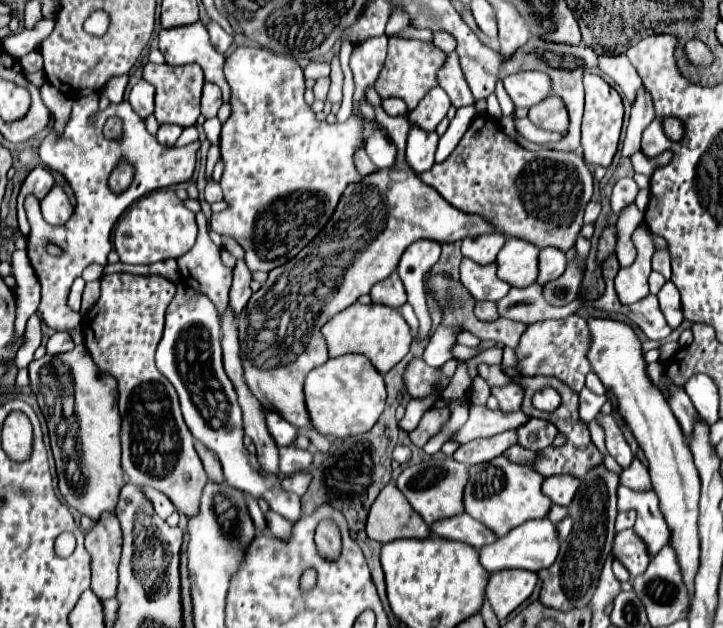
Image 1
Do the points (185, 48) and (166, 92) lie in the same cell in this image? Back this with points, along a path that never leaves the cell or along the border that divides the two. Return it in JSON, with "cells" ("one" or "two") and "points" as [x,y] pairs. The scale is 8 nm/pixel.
{"cells":"two","points":[[166,63],[173,66],[198,64],[204,70],[204,81]]}

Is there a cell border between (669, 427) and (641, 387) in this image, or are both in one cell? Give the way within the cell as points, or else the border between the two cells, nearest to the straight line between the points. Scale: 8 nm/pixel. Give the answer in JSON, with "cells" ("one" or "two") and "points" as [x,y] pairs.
{"cells":"one","points":[[649,410]]}

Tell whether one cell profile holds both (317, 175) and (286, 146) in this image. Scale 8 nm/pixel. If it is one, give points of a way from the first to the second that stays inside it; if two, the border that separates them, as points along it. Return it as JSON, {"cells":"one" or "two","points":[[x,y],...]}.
{"cells":"one","points":[[306,156]]}

